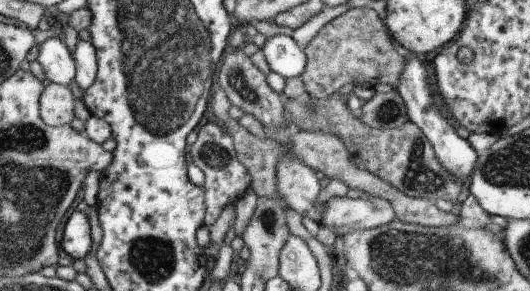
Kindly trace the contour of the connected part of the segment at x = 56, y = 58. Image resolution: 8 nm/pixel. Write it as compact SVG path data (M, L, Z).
M54 34L39 44L36 61L41 65L44 77L54 84L66 86L73 83L75 77L73 57L61 36Z

